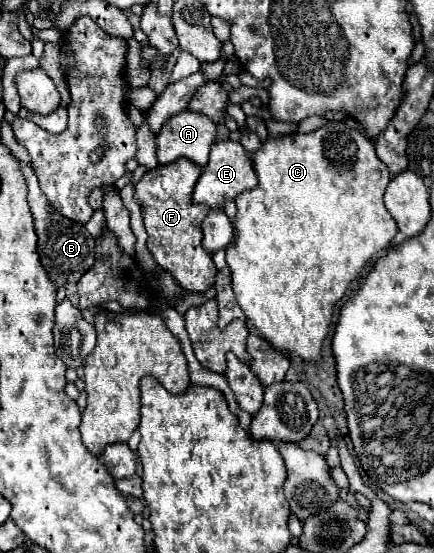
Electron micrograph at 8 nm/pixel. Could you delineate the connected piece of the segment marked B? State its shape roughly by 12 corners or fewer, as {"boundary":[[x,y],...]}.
{"boundary":[[21,162],[39,236],[37,252],[55,286],[93,266],[95,238],[47,204]]}

